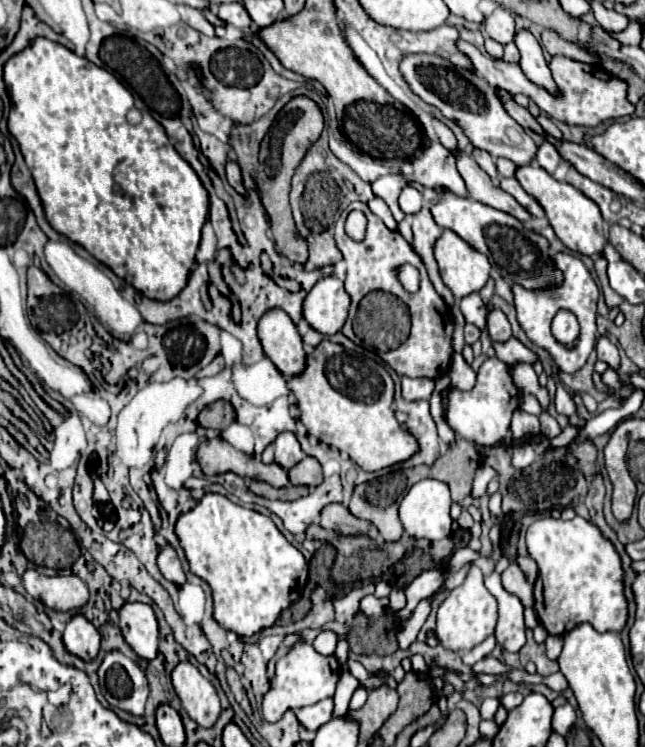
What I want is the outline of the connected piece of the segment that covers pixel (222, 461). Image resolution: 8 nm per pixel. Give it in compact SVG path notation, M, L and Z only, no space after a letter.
M212 437L204 441L198 447L196 457L204 475L220 475L220 473L232 471L240 477L258 479L272 487L288 485L288 473L282 467L278 467L278 463L264 465L262 461L256 461L254 457L248 457L242 451L234 449L222 437Z

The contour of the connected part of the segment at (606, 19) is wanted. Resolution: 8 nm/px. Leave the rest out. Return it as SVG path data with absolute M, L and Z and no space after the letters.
M590 1L592 3L592 13L596 17L596 21L610 33L620 33L628 27L628 19L616 11L608 11L602 7L602 3L598 1Z

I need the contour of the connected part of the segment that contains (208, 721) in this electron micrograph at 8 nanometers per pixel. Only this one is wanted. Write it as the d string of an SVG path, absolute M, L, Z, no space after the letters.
M178 663L172 671L172 685L182 707L200 727L212 727L220 717L220 699L214 685L200 675L192 663Z

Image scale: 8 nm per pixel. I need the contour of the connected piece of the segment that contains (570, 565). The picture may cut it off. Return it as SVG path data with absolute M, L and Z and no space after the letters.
M580 515L570 521L542 517L528 527L526 547L538 563L534 609L540 625L550 635L564 637L580 623L590 623L598 633L620 633L626 627L628 601L624 595L622 559L598 525Z

